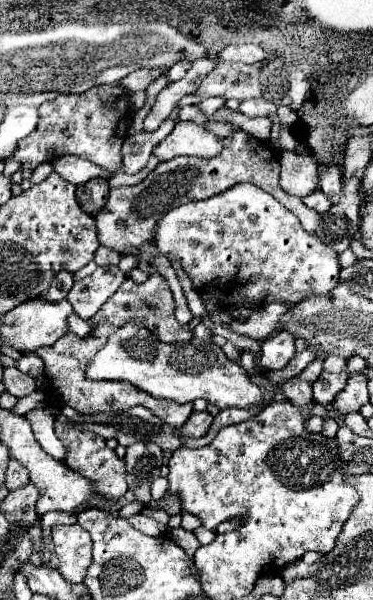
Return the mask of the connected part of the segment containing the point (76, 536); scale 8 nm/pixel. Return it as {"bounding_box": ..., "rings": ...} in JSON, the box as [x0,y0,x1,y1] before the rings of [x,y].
{"bounding_box":[52,525,90,583],"rings":[[[56,525],[52,535],[58,573],[68,583],[82,583],[82,575],[90,565],[90,535],[78,525]]]}

